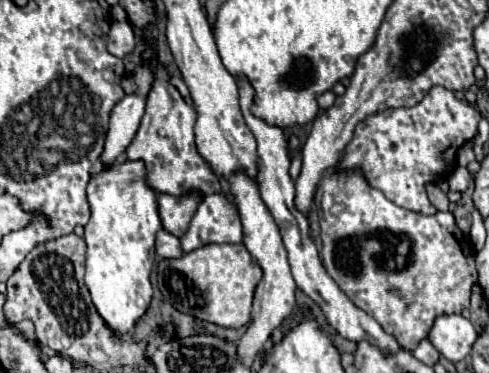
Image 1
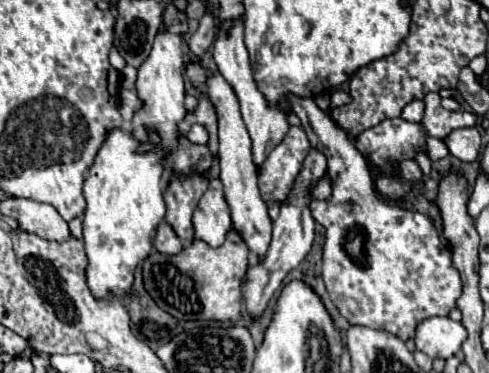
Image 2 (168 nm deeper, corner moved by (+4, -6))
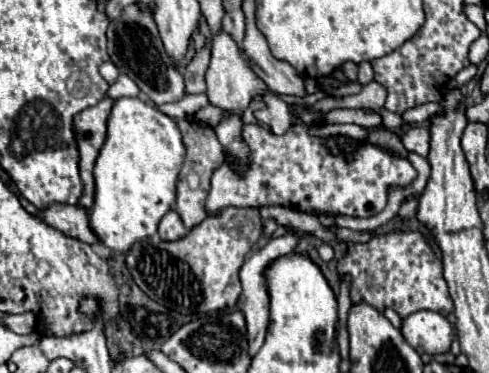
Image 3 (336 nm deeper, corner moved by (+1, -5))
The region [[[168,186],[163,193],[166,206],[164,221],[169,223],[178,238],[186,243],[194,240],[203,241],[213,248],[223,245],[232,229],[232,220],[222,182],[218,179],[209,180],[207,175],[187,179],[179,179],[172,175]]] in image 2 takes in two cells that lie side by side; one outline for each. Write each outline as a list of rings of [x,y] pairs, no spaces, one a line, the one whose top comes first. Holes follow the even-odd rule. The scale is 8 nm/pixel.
[[[207,175],[187,179],[171,176],[169,187],[163,193],[166,206],[164,221],[169,223],[181,241],[189,243],[193,239],[193,213],[208,185]]]
[[[209,180],[209,185],[193,213],[192,223],[192,241],[203,241],[213,248],[219,248],[225,243],[227,234],[232,229],[232,220],[220,180]]]

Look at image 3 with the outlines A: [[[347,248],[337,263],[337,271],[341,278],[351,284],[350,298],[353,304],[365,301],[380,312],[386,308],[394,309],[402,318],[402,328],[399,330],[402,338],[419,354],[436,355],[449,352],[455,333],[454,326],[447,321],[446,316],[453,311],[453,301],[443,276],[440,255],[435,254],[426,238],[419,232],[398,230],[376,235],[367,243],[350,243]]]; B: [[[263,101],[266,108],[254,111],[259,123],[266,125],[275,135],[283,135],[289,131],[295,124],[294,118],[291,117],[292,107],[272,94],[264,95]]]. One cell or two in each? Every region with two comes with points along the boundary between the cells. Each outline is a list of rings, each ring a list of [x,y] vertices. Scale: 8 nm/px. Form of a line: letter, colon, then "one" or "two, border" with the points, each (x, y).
A: two, border (445, 316), (435, 310), (421, 308), (410, 312), (402, 318)
B: one

